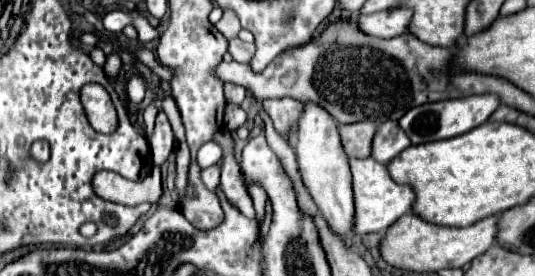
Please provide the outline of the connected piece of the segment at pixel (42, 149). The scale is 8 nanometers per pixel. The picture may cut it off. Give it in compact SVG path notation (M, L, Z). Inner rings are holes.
M36 141L32 145L32 149L30 149L30 155L32 155L32 159L36 159L40 163L48 161L50 159L50 147L48 147L48 143L46 141Z

